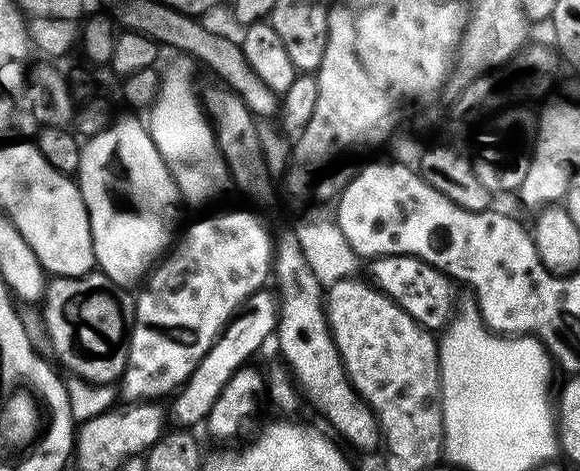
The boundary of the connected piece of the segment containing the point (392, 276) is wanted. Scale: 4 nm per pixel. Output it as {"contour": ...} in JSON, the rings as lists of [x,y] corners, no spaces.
{"contour":[[[396,253],[393,257],[375,258],[371,265],[370,277],[376,288],[383,290],[387,297],[401,305],[423,329],[440,331],[452,320],[458,296],[452,290],[453,278],[447,277],[440,269],[435,269],[422,259],[401,253]]]}

